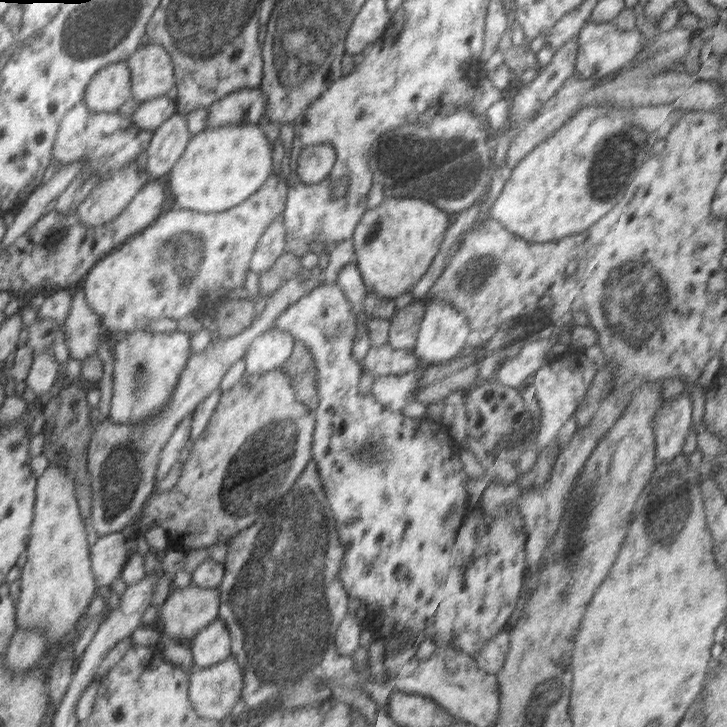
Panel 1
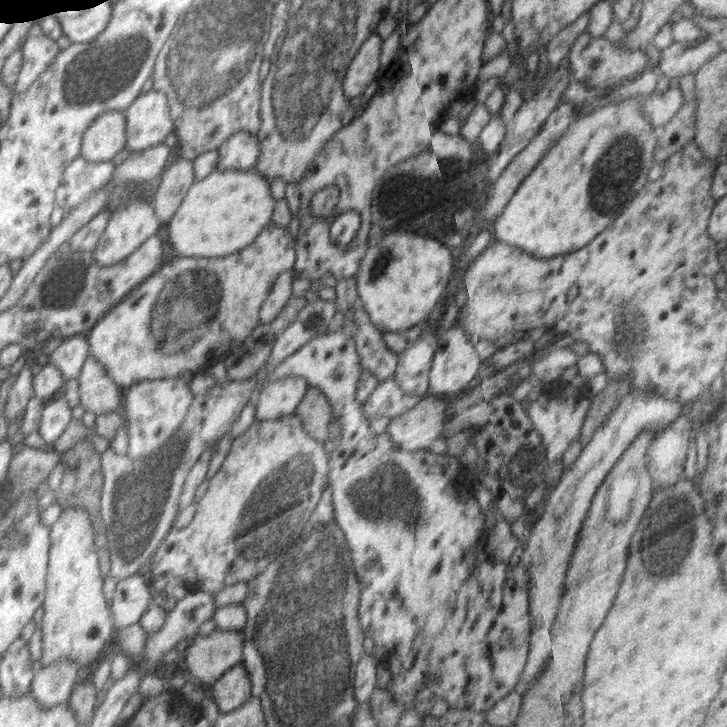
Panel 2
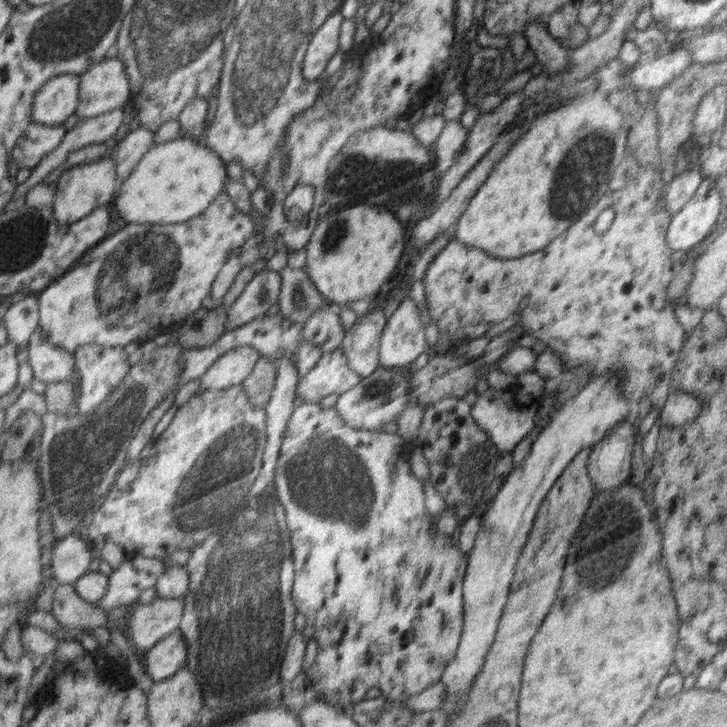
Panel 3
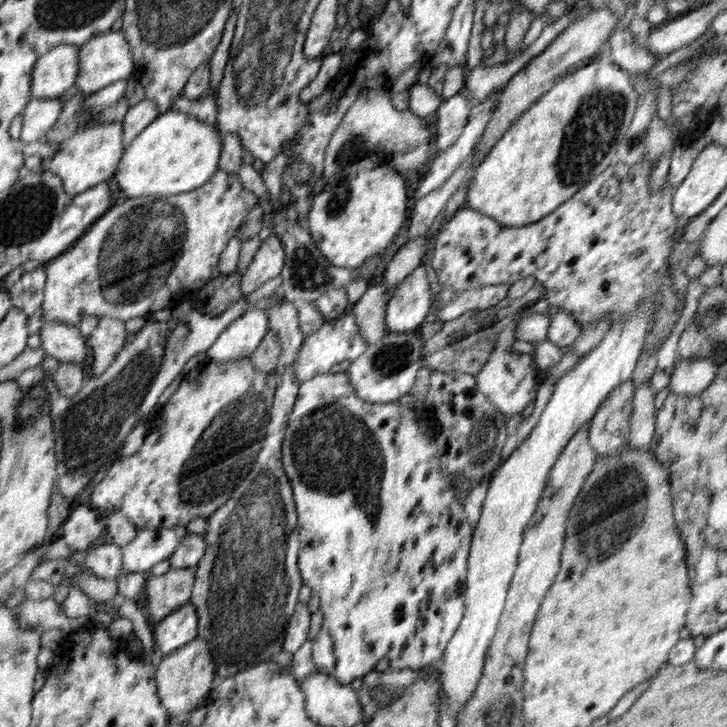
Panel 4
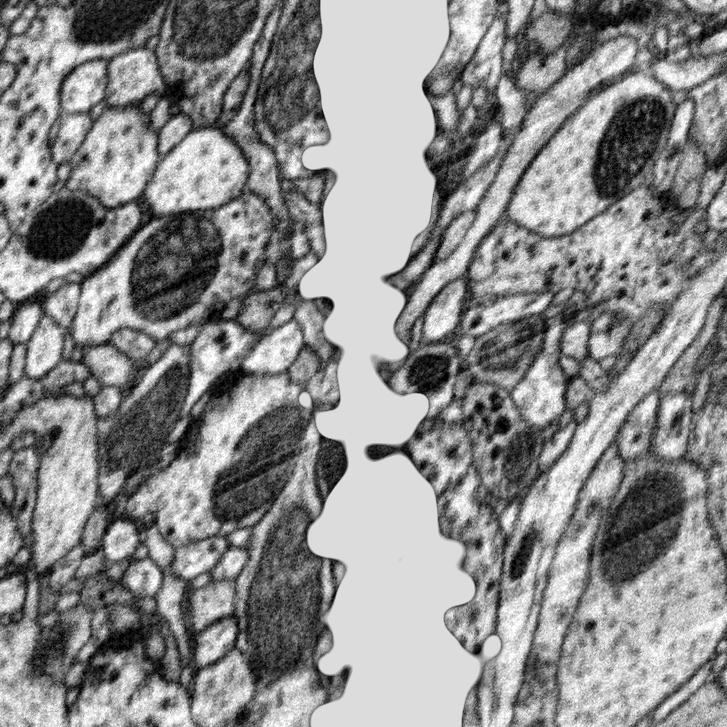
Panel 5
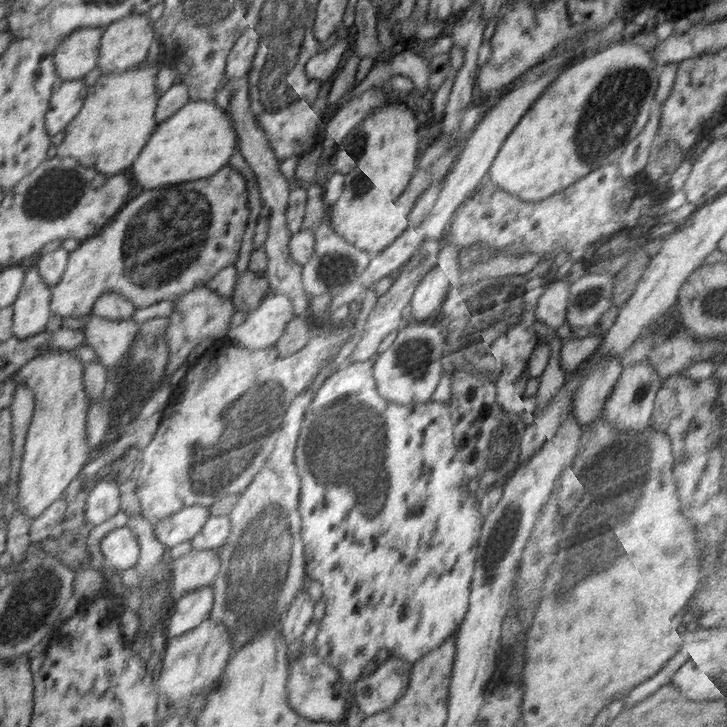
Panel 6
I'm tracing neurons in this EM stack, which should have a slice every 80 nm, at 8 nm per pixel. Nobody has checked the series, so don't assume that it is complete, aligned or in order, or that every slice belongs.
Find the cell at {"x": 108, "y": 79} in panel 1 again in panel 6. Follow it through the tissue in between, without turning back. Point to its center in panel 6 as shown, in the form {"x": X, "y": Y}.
{"x": 74, "y": 58}

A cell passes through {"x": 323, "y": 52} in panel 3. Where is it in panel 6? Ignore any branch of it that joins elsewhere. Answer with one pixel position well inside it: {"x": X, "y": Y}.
{"x": 328, "y": 19}

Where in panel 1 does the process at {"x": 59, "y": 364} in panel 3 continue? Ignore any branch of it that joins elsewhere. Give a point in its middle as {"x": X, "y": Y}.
{"x": 82, "y": 333}

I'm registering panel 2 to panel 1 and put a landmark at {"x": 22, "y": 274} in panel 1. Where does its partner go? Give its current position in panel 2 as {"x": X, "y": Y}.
{"x": 31, "y": 325}

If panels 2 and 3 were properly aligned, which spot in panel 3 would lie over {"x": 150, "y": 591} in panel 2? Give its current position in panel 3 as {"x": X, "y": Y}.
{"x": 88, "y": 555}

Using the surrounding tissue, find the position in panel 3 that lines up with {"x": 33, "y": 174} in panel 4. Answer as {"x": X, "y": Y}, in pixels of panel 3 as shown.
{"x": 27, "y": 201}

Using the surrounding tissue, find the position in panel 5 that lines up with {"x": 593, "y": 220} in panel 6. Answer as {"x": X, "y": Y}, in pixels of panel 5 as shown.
{"x": 618, "y": 250}

